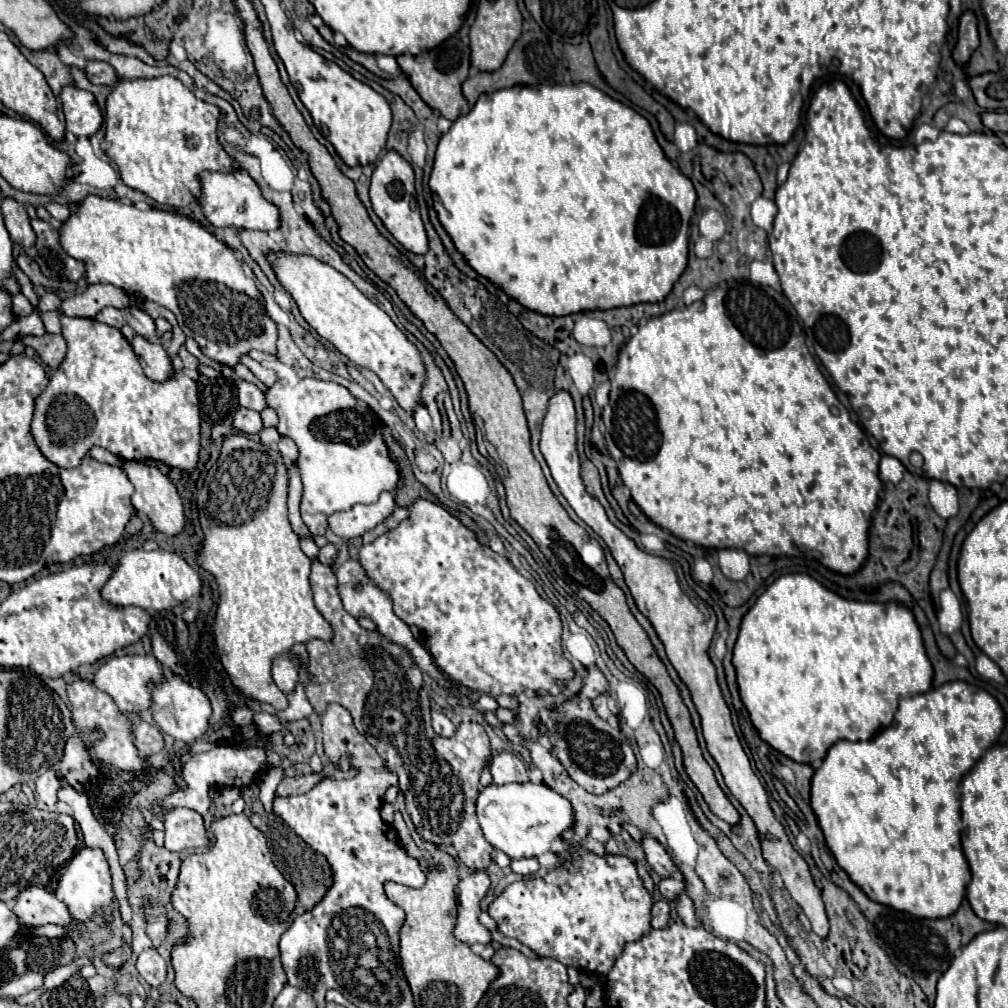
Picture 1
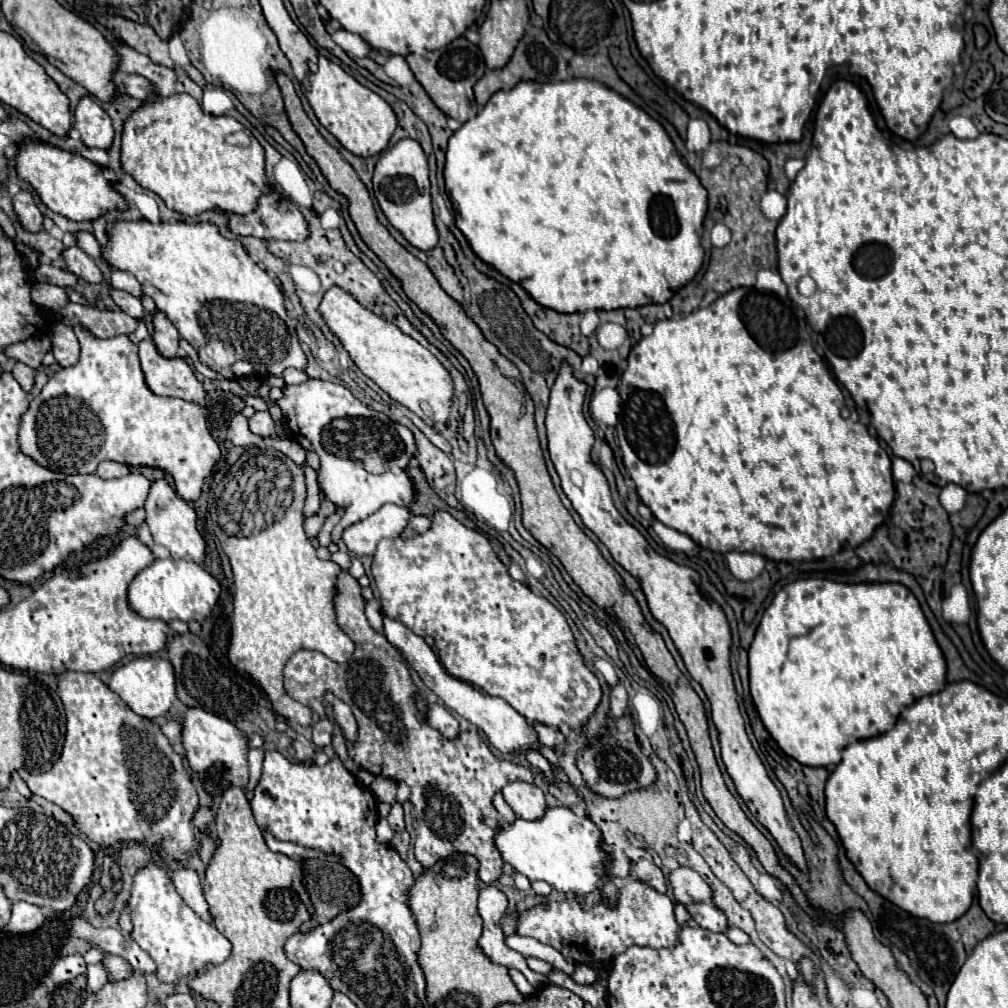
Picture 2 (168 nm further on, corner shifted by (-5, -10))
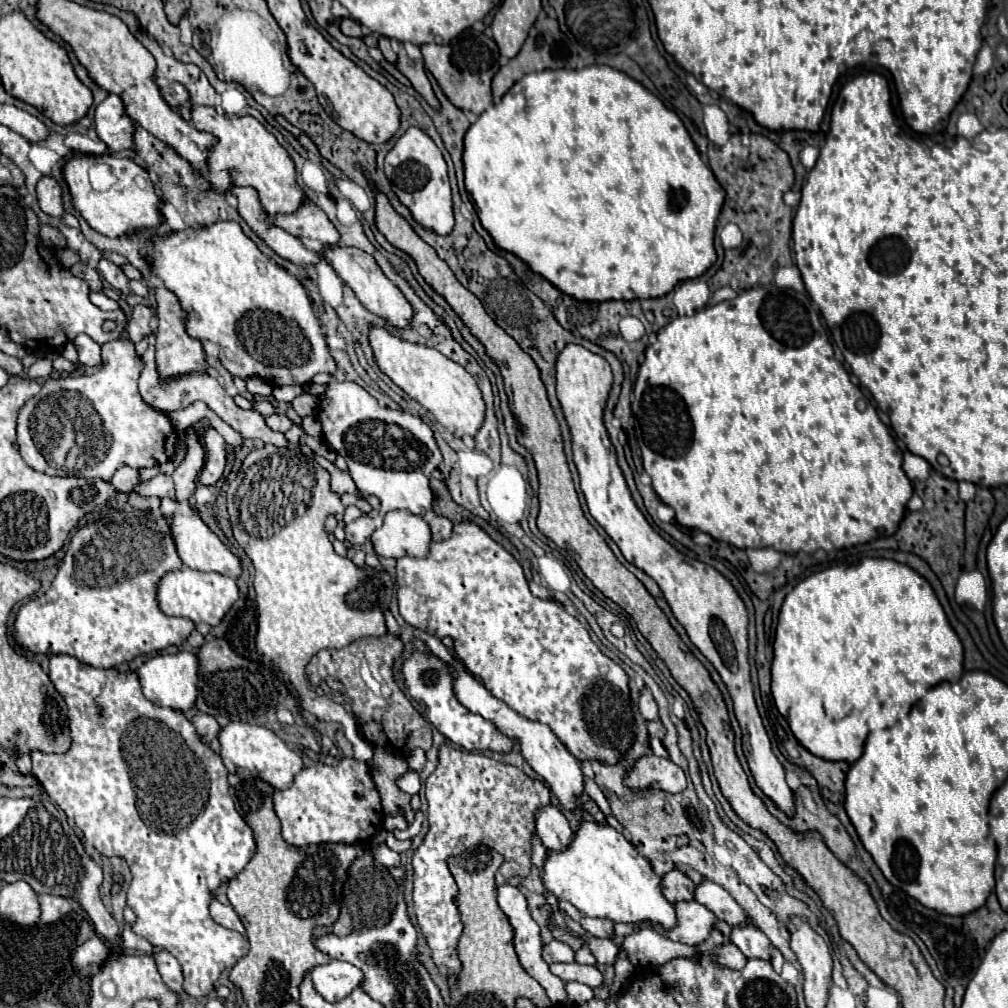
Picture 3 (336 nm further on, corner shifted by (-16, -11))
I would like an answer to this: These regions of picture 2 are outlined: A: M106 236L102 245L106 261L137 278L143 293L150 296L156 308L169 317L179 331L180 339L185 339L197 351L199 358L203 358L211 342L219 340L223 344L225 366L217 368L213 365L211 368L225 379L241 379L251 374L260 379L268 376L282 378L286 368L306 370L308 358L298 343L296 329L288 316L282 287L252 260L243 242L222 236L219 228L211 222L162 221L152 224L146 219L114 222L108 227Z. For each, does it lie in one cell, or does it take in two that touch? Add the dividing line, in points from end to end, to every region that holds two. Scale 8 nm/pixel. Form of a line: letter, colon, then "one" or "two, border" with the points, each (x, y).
A: one

